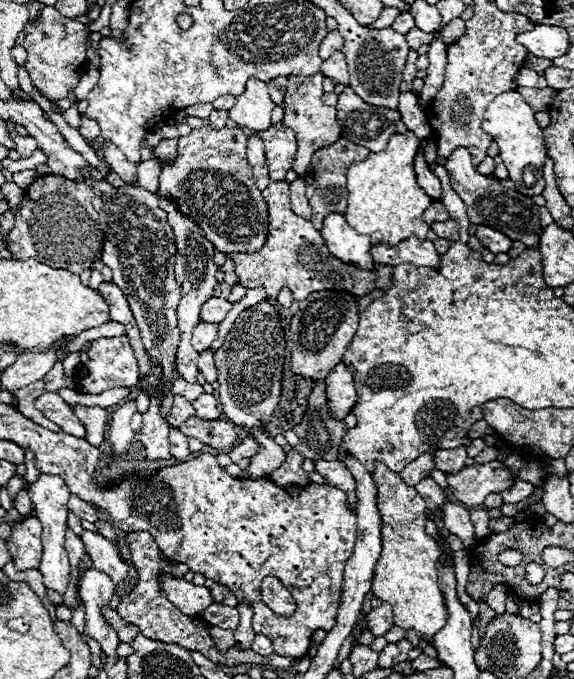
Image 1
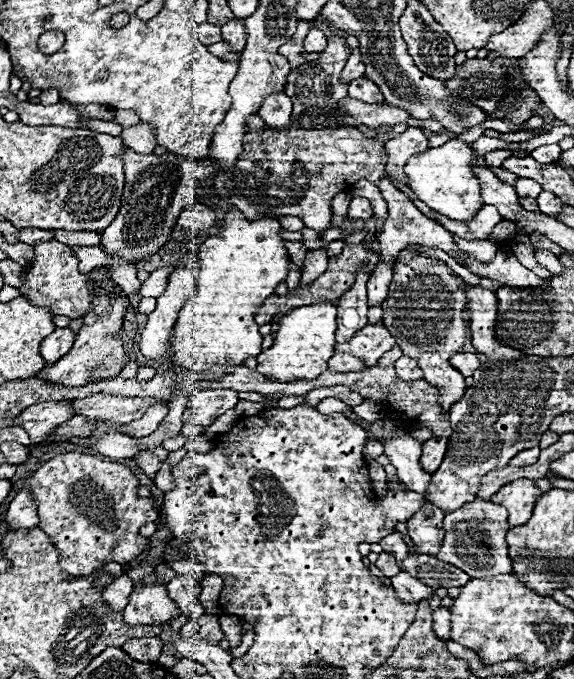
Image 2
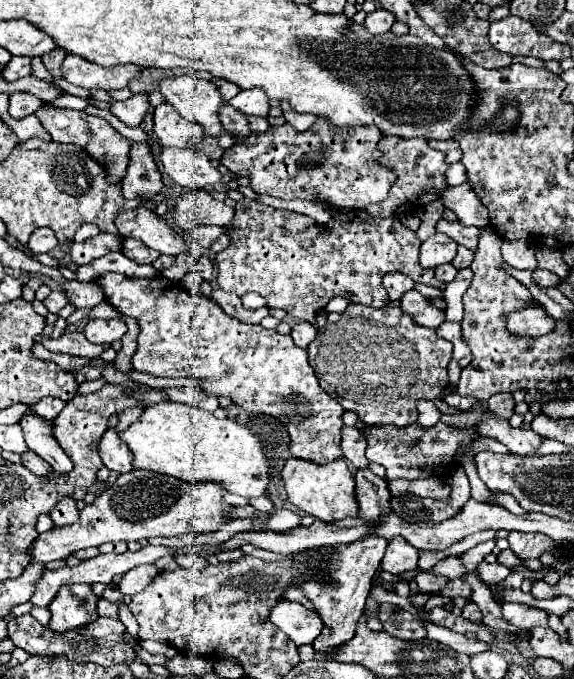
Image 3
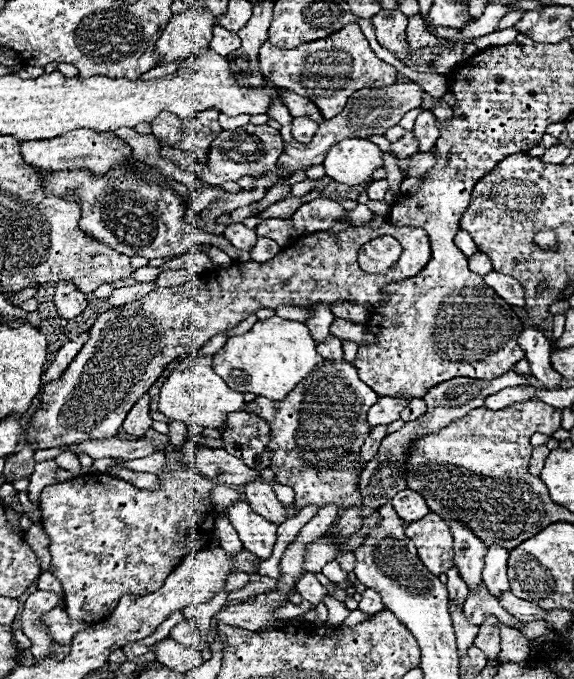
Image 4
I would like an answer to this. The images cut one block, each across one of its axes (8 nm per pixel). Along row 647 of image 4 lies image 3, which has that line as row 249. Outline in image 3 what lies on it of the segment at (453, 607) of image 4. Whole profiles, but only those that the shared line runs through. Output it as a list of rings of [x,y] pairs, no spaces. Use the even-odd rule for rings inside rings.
[[[458,246],[458,254],[456,254],[456,258],[452,260],[452,264],[454,264],[454,266],[460,270],[460,268],[470,266],[470,264],[472,264],[472,260],[474,260],[474,252],[472,252],[470,248]]]

